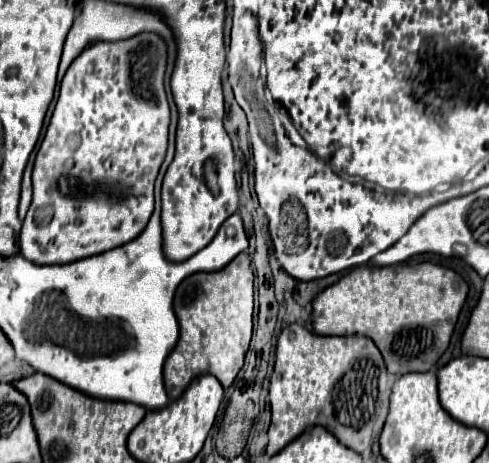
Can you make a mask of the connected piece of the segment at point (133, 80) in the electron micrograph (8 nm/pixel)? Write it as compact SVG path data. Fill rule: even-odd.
M138 34L138 36L134 36L130 40L122 40L122 42L98 42L90 48L86 48L74 60L74 64L68 68L68 72L61 82L56 110L53 112L46 136L40 144L40 150L36 154L36 162L34 162L34 174L32 174L34 196L32 196L28 214L22 222L20 240L18 240L20 254L26 260L30 260L34 264L68 264L72 260L82 260L82 258L118 248L118 246L134 240L144 230L144 226L154 210L154 180L158 176L158 170L160 170L160 164L164 160L166 146L168 146L170 108L168 108L166 92L164 92L164 70L166 70L166 44L156 34Z

